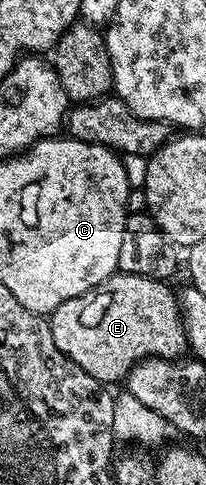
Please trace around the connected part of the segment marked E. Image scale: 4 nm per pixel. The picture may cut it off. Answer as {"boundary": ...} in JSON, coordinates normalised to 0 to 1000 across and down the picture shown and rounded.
{"boundary":[[[568,559],[476,592],[359,616],[320,616],[320,625],[301,625],[301,633],[282,633],[243,649],[252,689],[262,707],[282,707],[282,724],[301,724],[301,732],[379,748],[398,765],[456,773],[456,781],[490,790],[597,788],[626,765],[704,736],[888,738],[913,720],[913,693],[893,687],[874,623],[825,590],[830,586],[757,579],[743,571]]]}

